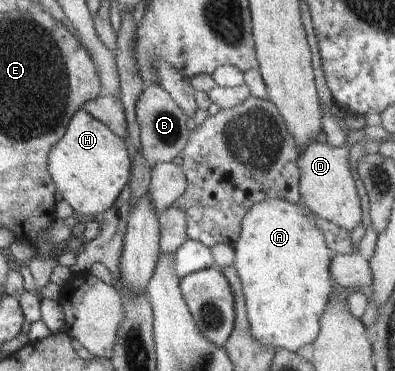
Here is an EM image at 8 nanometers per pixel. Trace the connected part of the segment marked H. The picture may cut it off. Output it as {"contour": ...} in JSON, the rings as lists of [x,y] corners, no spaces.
{"contour":[[[84,109],[74,114],[64,135],[48,153],[48,173],[54,187],[78,215],[99,218],[101,213],[110,209],[128,185],[132,167],[124,140]]]}

